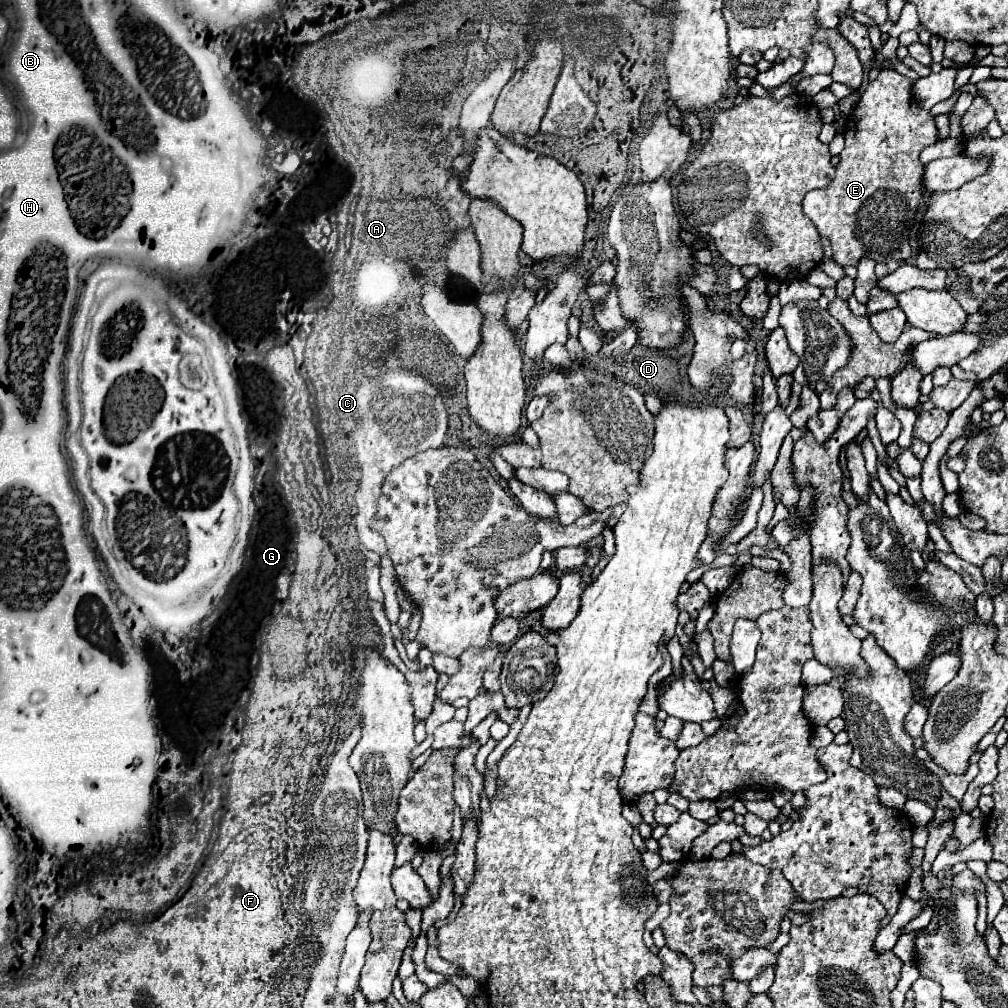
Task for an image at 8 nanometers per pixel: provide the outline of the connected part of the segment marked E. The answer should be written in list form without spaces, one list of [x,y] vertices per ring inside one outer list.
[[[882,69],[880,75],[868,83],[854,111],[850,113],[844,125],[846,147],[840,153],[840,163],[836,165],[836,177],[824,189],[814,189],[804,197],[804,213],[816,225],[818,233],[828,237],[832,243],[832,259],[842,267],[856,267],[862,257],[870,257],[876,263],[886,263],[890,259],[906,261],[910,257],[908,233],[918,203],[922,201],[922,173],[924,165],[918,161],[918,155],[924,147],[938,141],[938,129],[934,117],[920,109],[916,99],[910,93],[914,85],[912,79],[900,75],[894,69]]]

